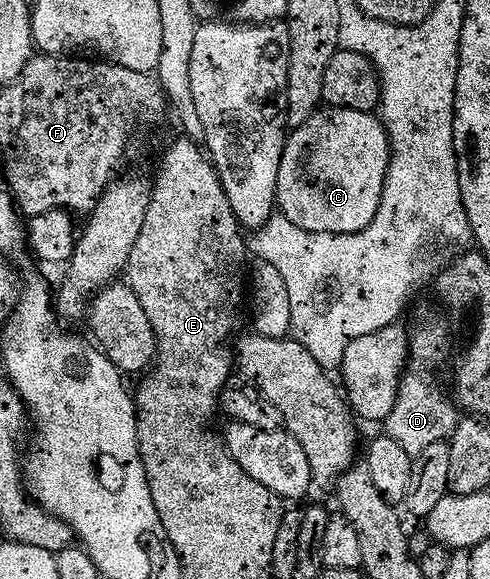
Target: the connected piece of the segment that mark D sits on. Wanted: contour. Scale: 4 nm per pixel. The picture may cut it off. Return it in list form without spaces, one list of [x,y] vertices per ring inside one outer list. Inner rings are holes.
[[[406,371],[401,374],[397,388],[397,398],[383,422],[384,436],[395,439],[409,457],[417,457],[430,443],[449,439],[456,429],[459,420],[459,409],[448,396],[441,394],[437,385],[429,382],[425,373]]]

